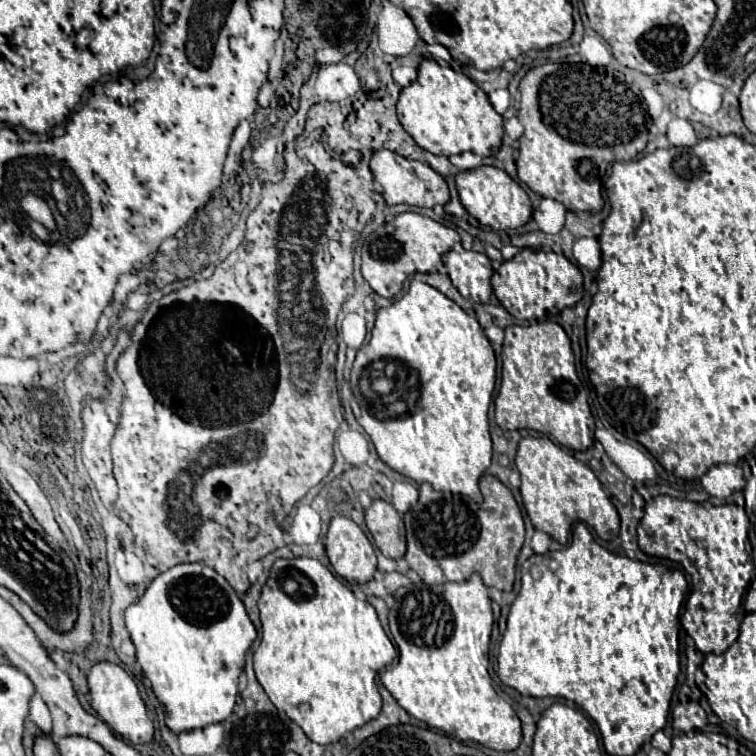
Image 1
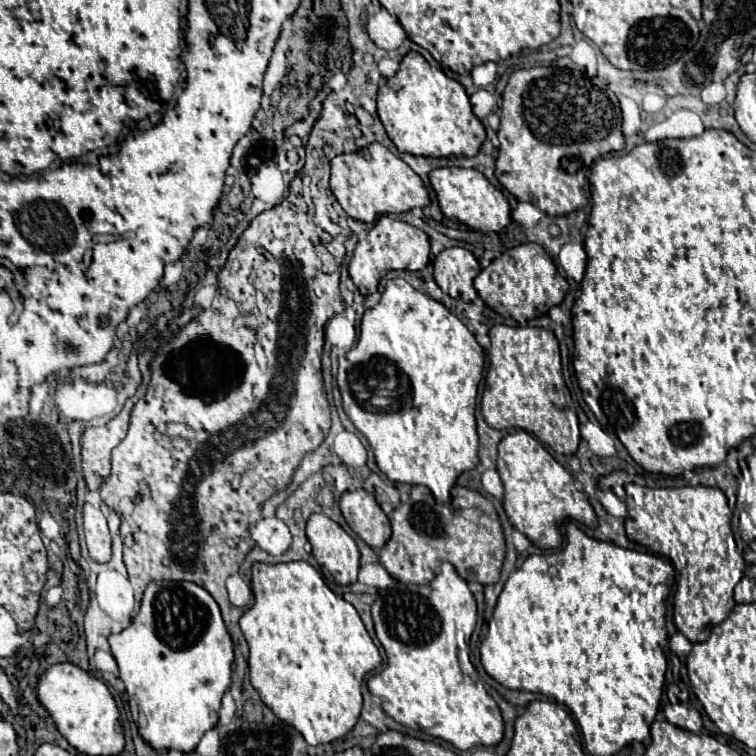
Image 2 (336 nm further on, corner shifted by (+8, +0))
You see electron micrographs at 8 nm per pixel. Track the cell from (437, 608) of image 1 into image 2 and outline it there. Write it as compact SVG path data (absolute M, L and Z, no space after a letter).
M450 563L440 565L440 573L426 585L404 585L396 583L378 593L372 605L372 619L376 637L386 651L386 669L380 675L368 679L368 689L372 695L382 699L382 709L386 715L396 719L396 723L422 730L430 737L444 739L452 747L466 751L476 745L498 745L504 733L504 723L496 701L486 693L478 671L470 663L470 635L476 625L476 601L466 585L466 581L456 573Z

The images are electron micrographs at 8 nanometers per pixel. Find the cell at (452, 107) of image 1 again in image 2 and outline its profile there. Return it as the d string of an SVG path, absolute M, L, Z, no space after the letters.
M416 51L404 55L398 73L386 79L386 83L378 89L376 105L386 133L400 153L424 157L474 157L486 139L484 125L472 113L464 87L446 77L440 69L430 67Z

